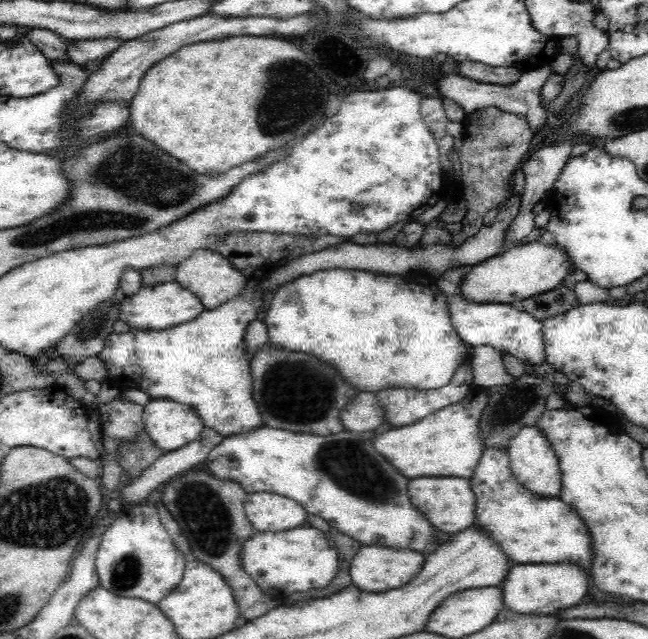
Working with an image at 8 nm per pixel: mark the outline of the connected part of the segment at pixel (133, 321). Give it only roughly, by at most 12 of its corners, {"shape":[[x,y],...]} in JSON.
{"shape":[[178,282],[142,288],[120,304],[132,330],[166,330],[206,308]]}

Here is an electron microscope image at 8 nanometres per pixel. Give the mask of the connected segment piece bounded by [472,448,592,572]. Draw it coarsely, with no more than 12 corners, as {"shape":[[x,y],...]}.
{"shape":[[508,450],[472,476],[476,518],[512,564],[592,568],[576,510],[512,474]]}

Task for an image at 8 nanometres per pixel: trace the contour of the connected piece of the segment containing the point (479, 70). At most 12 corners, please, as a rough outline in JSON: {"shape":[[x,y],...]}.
{"shape":[[460,62],[464,78],[492,86],[514,86],[518,68]]}

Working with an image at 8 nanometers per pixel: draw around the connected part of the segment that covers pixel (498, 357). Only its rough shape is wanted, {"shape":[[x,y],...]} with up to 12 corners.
{"shape":[[488,346],[474,348],[474,388],[516,382],[502,364],[502,354]]}

